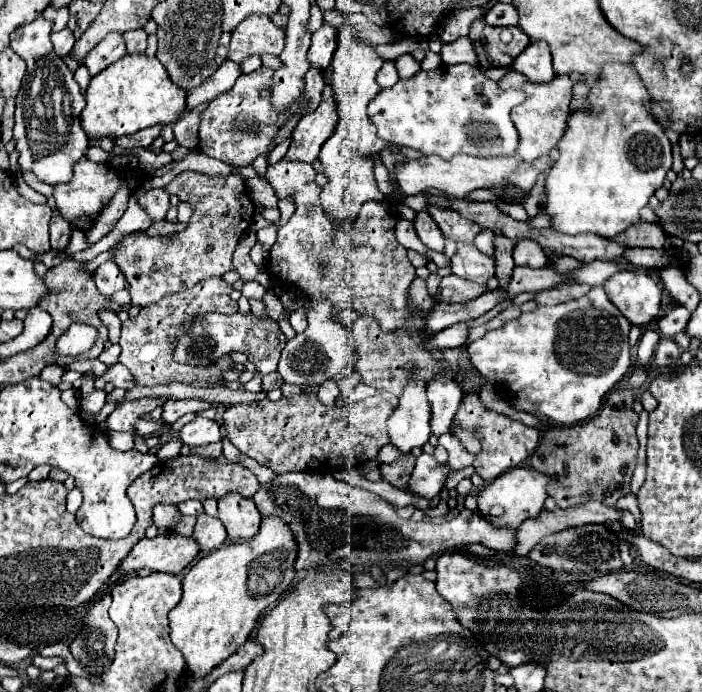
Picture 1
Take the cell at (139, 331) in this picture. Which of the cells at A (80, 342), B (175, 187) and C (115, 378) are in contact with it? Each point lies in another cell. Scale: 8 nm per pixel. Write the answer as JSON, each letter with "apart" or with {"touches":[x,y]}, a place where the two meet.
{"A":"apart","B":{"touches":[181,290]},"C":{"touches":[128,370]}}

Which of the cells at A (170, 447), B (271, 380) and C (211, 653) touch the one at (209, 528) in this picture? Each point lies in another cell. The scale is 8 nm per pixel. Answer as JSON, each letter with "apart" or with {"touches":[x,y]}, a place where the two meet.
{"A":"apart","B":"apart","C":{"touches":[218,548]}}

